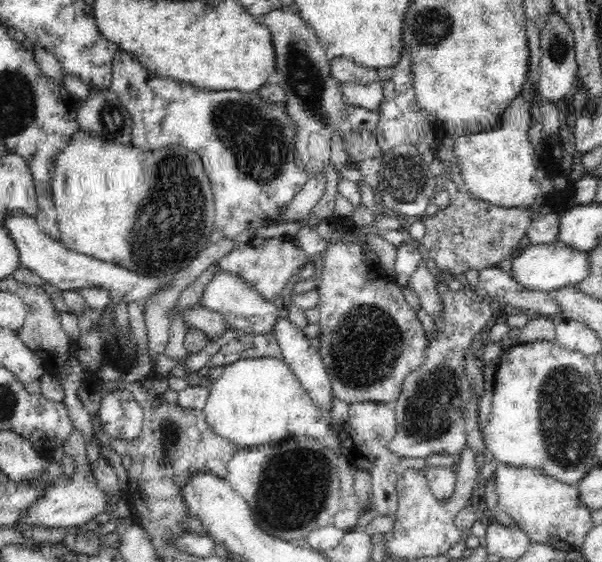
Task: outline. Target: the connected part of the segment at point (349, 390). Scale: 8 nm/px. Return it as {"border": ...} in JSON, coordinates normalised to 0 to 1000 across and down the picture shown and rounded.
{"border":[[[558,431],[555,434],[543,434],[540,447],[537,448],[538,482],[535,502],[530,504],[530,528],[527,537],[527,548],[530,550],[530,601],[533,603],[533,616],[530,626],[547,664],[551,692],[556,699],[556,706],[563,706],[565,714],[573,714],[580,719],[598,717],[598,714],[618,714],[626,719],[645,719],[656,715],[666,701],[666,685],[671,673],[684,660],[689,658],[706,641],[706,614],[708,596],[706,582],[703,575],[691,564],[689,552],[684,548],[678,536],[668,523],[666,511],[658,505],[653,493],[641,491],[641,488],[630,477],[628,472],[621,475],[610,475],[605,464],[606,448],[595,438],[583,431]]]}

